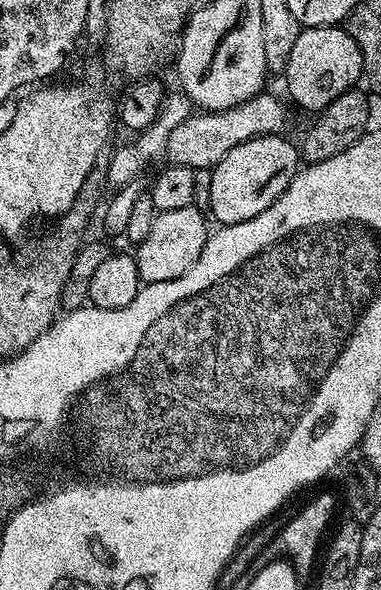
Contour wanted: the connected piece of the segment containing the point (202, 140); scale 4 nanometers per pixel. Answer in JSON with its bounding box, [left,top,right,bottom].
[165,92,287,172]

